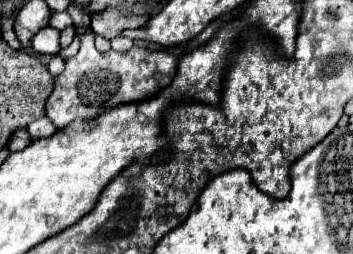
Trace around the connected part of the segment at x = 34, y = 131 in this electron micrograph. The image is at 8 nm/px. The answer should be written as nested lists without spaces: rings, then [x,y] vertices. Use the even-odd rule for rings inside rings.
[[[43,116],[41,120],[35,120],[27,126],[27,132],[29,132],[29,138],[31,140],[39,140],[39,138],[49,138],[57,132],[57,128],[47,120],[47,116]]]

